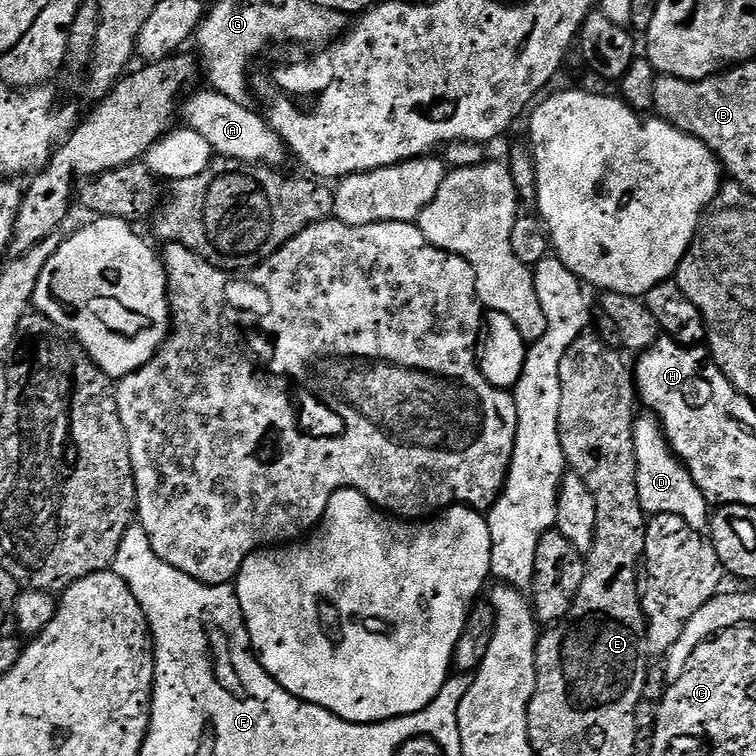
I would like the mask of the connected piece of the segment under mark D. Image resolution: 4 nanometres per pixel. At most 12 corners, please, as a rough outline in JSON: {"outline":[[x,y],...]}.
{"outline":[[659,420],[634,426],[640,504],[695,532],[708,499],[665,440]]}

